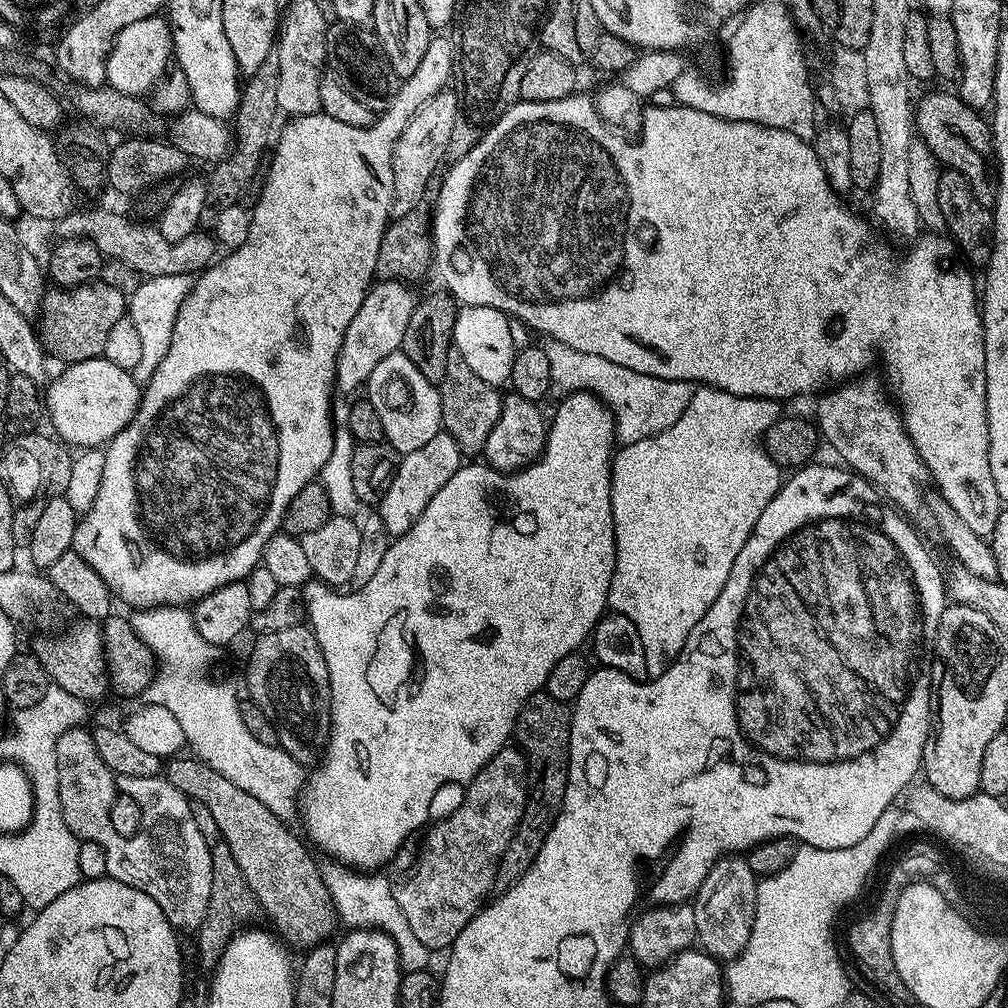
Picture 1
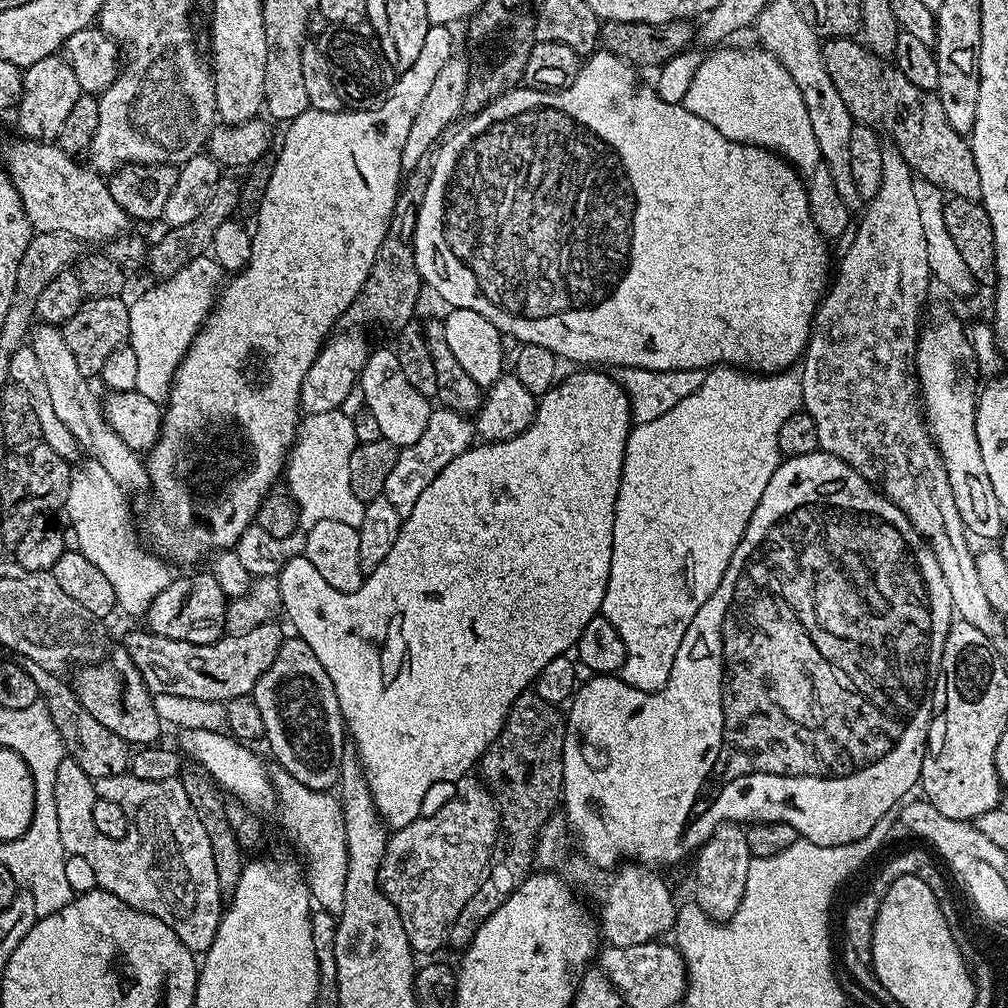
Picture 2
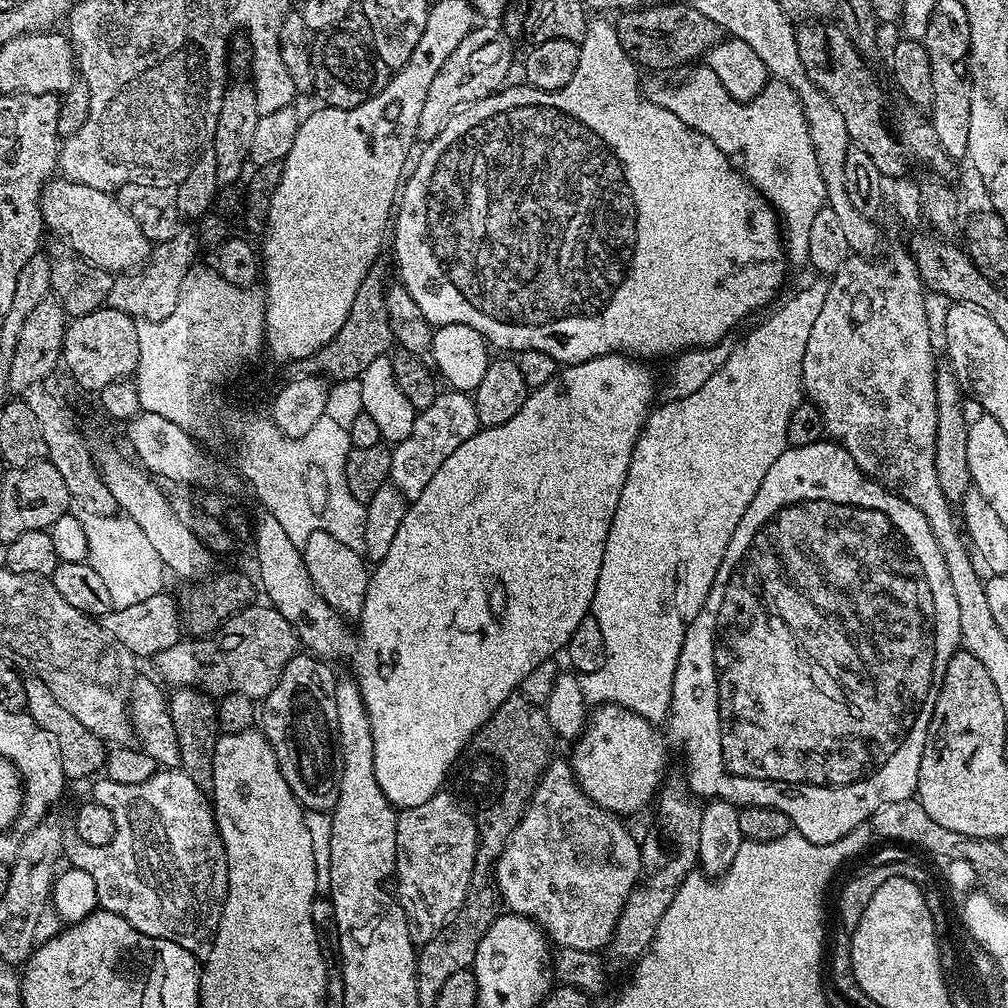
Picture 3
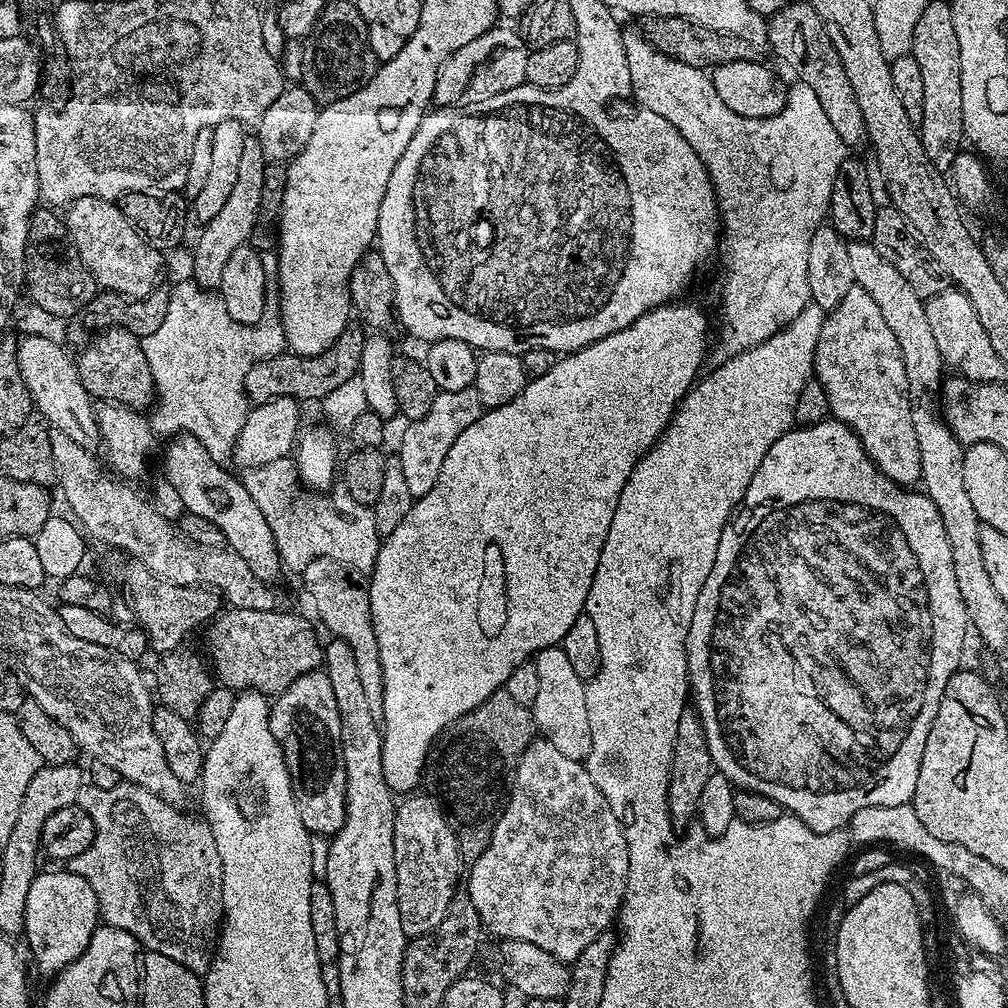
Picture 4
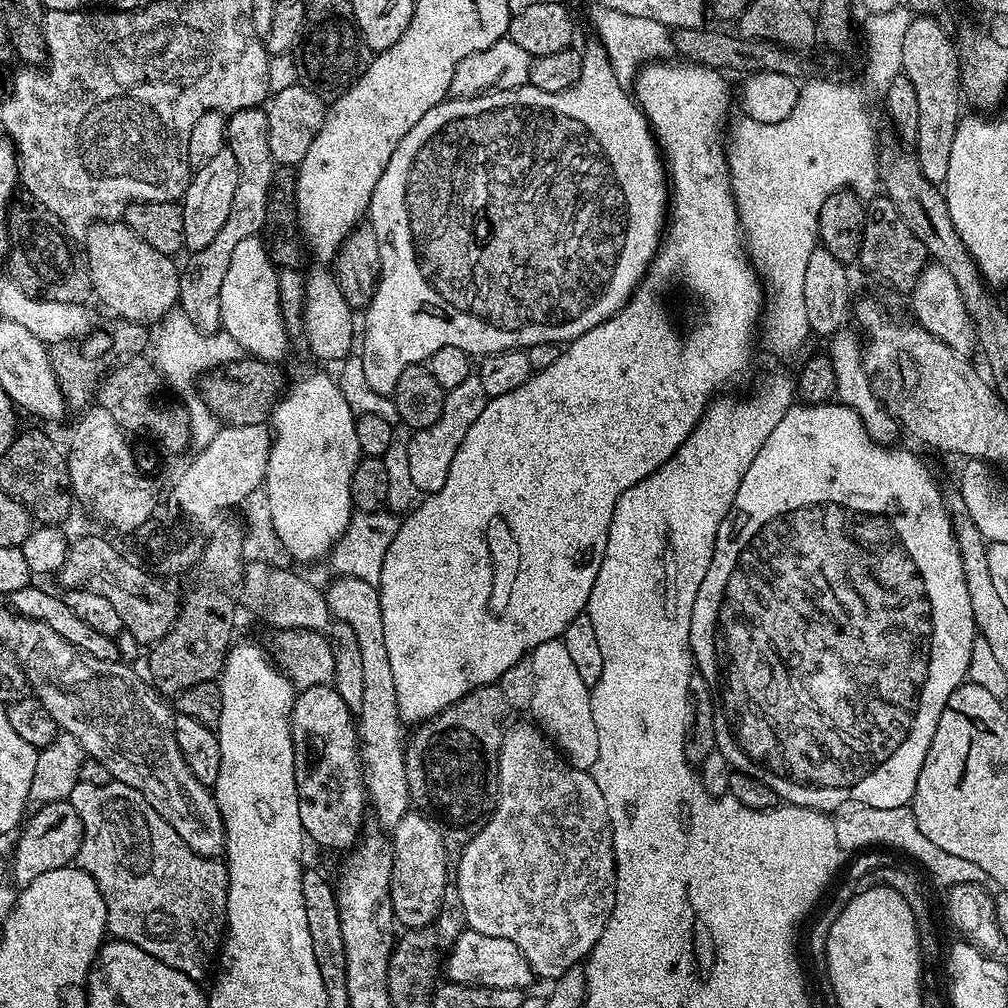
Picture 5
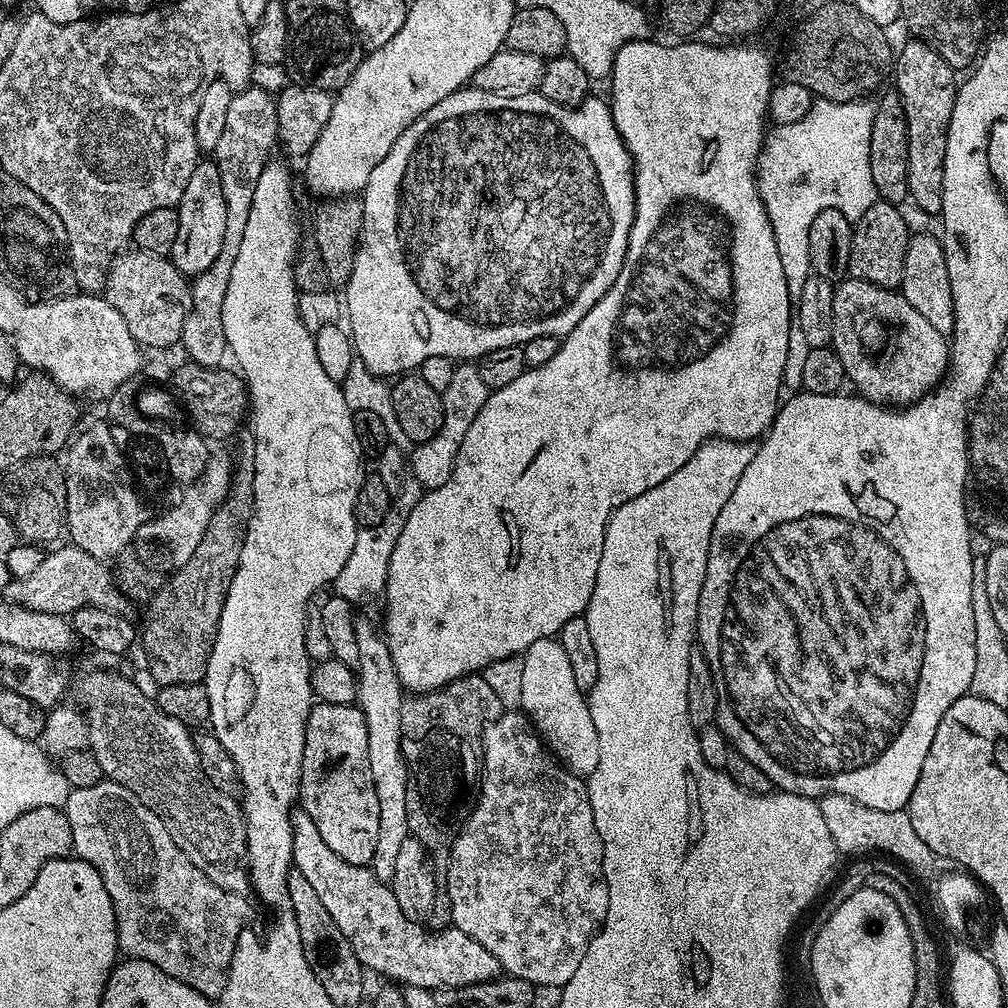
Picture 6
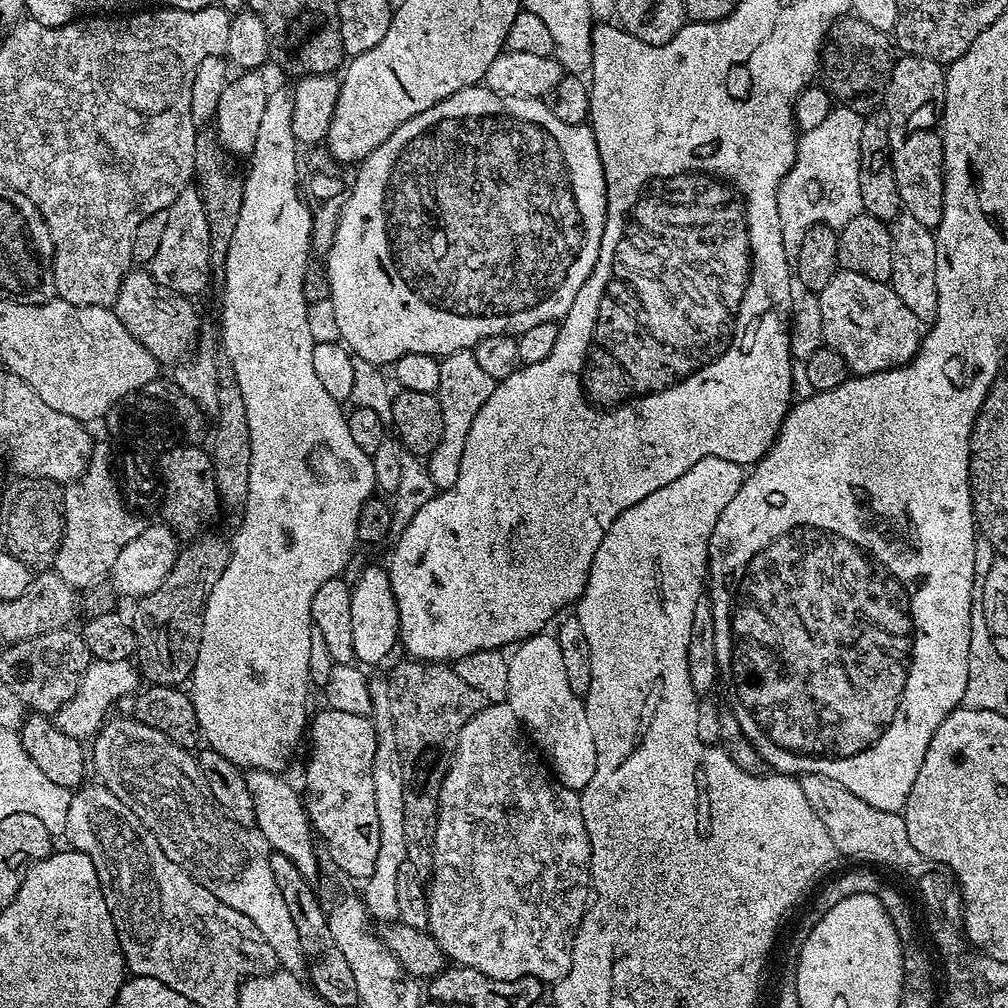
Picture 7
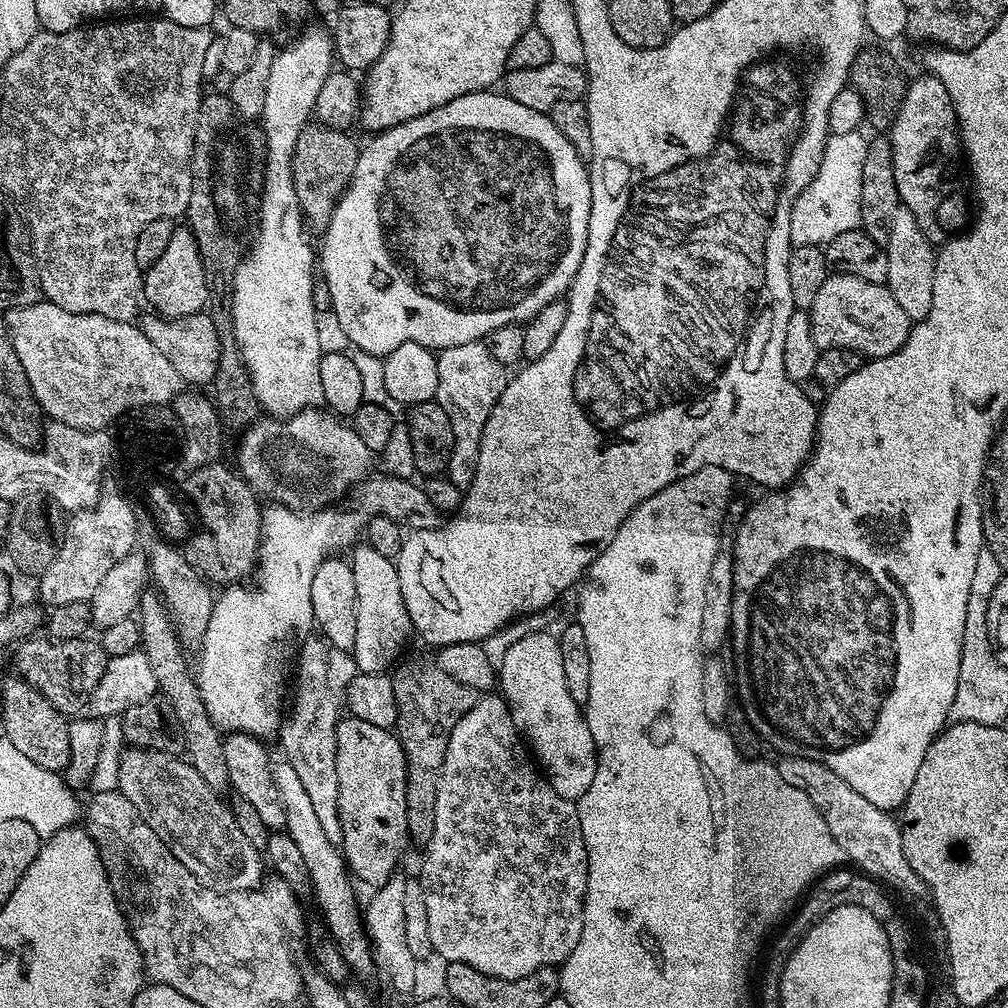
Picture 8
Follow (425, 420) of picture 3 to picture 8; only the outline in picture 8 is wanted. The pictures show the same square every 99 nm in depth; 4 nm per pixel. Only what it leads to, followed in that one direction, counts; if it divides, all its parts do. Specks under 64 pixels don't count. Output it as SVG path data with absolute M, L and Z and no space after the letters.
M483 342L439 349L436 361L438 362L438 390L435 401L442 406L442 410L446 410L446 414L450 414L450 422L454 426L454 450L450 450L446 479L454 482L454 486L467 490L470 482L474 482L474 470L478 470L478 446L482 446L482 430L486 426L486 418L490 418L490 410L494 410L502 390L506 390L510 372L505 365L494 362L494 358L490 358L490 352L486 350Z

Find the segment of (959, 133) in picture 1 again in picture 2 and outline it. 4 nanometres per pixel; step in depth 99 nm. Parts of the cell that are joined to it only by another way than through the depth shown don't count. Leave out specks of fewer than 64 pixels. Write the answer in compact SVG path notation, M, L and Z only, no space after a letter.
M828 38L822 47L826 74L830 74L830 82L834 82L838 94L842 94L842 102L846 102L846 110L850 110L853 121L879 126L885 133L896 136L894 147L919 179L929 180L954 196L980 199L978 166L974 162L972 145L952 128L935 92L918 90L918 86L906 82L895 66L886 68L859 39Z

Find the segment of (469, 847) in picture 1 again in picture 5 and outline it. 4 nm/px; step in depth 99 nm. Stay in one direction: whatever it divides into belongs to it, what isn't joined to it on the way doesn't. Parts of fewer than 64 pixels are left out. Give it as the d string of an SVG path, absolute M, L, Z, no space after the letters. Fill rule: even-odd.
M410 810L391 831L392 853L392 914L404 923L405 929L424 928L440 913L444 891L450 882L450 853L444 845L441 825L423 816L423 811ZM418 811L418 812L416 812Z

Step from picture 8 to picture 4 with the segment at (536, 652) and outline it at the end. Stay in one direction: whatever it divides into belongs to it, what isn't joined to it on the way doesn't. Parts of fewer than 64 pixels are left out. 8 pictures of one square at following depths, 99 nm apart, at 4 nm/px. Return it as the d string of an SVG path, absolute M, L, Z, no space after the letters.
M562 646L547 648L534 657L538 670L538 696L531 706L539 735L566 758L584 762L592 749L590 718L586 718L586 682L578 678Z

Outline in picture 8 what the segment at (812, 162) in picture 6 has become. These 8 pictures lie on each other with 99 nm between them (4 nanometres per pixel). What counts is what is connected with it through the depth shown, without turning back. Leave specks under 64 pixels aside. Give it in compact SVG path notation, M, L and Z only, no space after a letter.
M863 131L847 132L846 134L831 134L828 141L824 143L824 153L822 160L818 166L818 174L814 174L812 181L802 190L802 194L796 196L796 201L792 203L792 213L790 214L790 238L793 245L797 244L818 244L825 245L834 238L838 238L838 234L846 234L846 230L854 230L860 228L860 199L862 198L862 162L866 162L866 150L868 149L869 137L863 136Z

